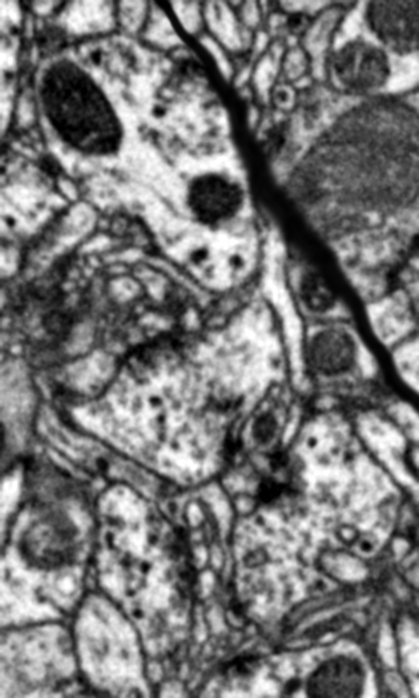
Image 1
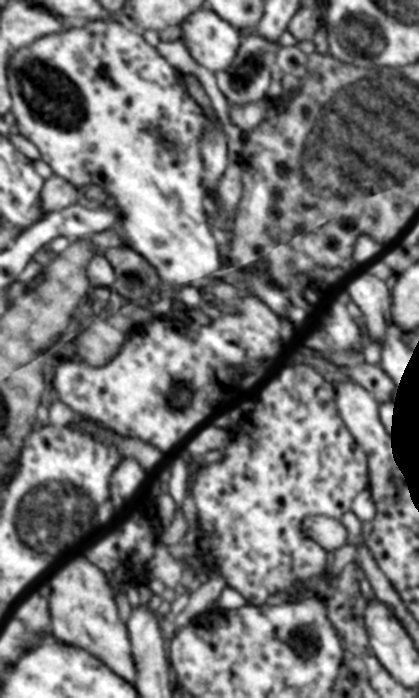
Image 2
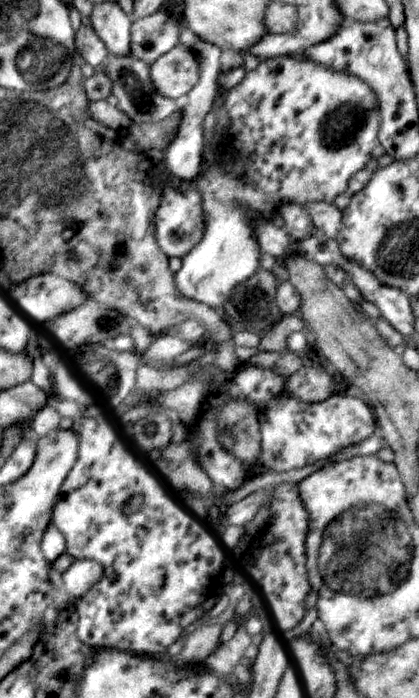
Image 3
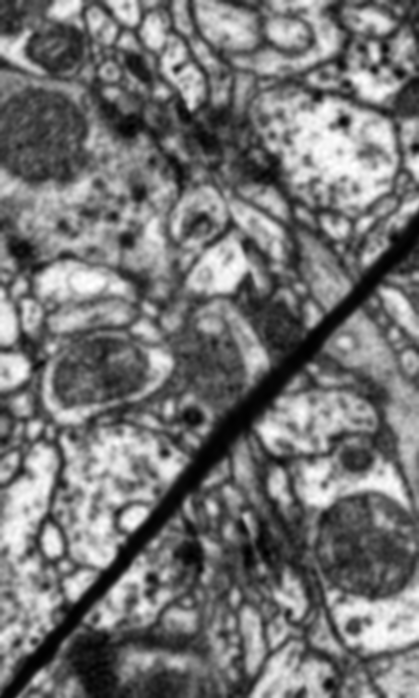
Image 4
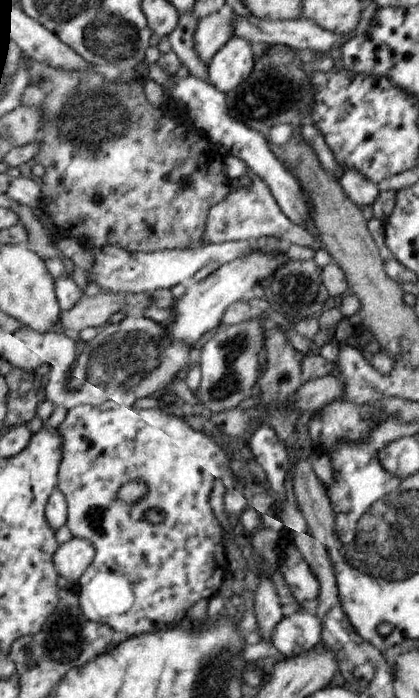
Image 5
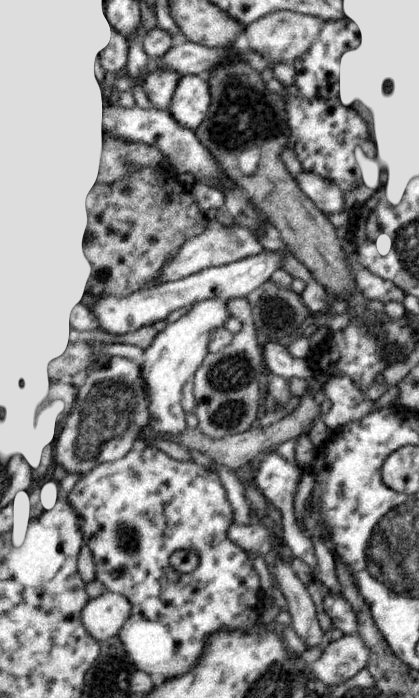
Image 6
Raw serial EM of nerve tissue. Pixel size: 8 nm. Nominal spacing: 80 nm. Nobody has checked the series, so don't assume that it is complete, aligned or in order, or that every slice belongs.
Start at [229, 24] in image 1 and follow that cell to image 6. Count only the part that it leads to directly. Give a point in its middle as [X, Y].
[159, 84]

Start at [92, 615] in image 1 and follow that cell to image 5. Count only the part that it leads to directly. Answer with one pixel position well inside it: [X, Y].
[290, 681]

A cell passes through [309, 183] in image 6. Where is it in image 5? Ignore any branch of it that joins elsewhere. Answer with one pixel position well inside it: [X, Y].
[362, 192]

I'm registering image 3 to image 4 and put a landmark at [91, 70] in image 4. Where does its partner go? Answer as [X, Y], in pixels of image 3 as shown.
[78, 83]

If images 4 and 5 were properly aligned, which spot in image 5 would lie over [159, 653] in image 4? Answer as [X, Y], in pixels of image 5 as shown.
[176, 655]

